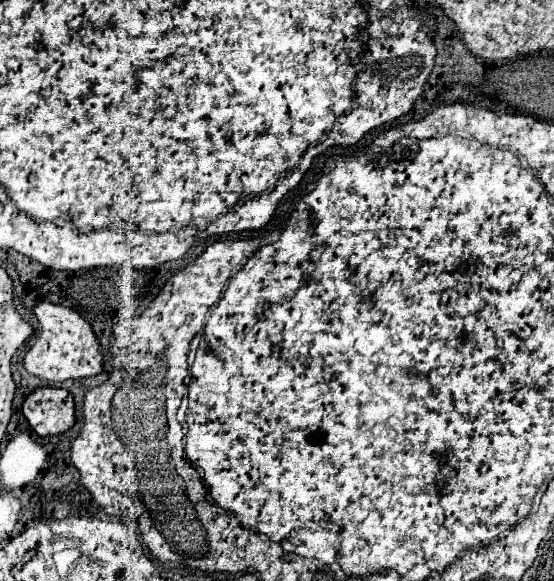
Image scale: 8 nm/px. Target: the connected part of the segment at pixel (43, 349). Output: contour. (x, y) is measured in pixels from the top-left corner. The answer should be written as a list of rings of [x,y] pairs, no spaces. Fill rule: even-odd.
[[[40,302],[34,306],[34,314],[40,322],[40,338],[36,344],[28,350],[24,358],[24,368],[50,382],[62,382],[62,380],[72,380],[72,378],[86,378],[86,376],[96,376],[102,370],[102,356],[100,356],[100,346],[98,340],[90,328],[90,324],[74,310]]]

